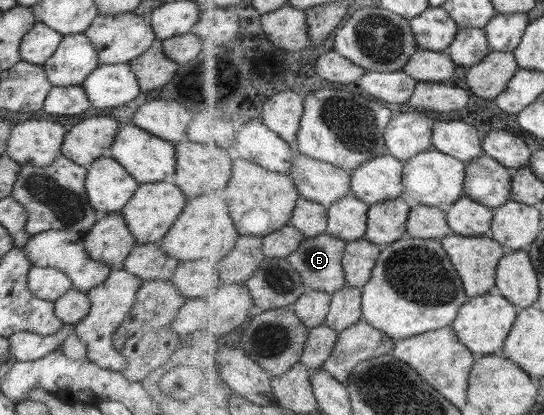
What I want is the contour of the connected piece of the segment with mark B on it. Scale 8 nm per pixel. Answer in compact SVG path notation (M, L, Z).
M324 233L305 238L287 260L303 277L306 289L333 295L347 287L343 268L343 251L346 248L346 240Z

